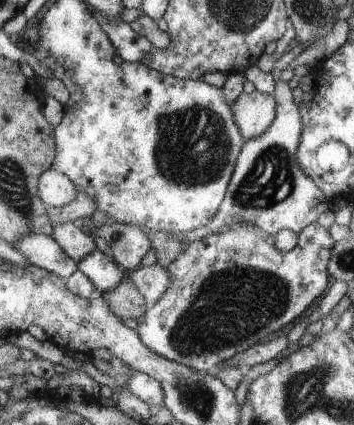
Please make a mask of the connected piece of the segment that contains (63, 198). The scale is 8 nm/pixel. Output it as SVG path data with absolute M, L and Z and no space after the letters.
M48 169L38 181L37 194L49 209L56 209L70 204L78 196L78 188L66 174Z

